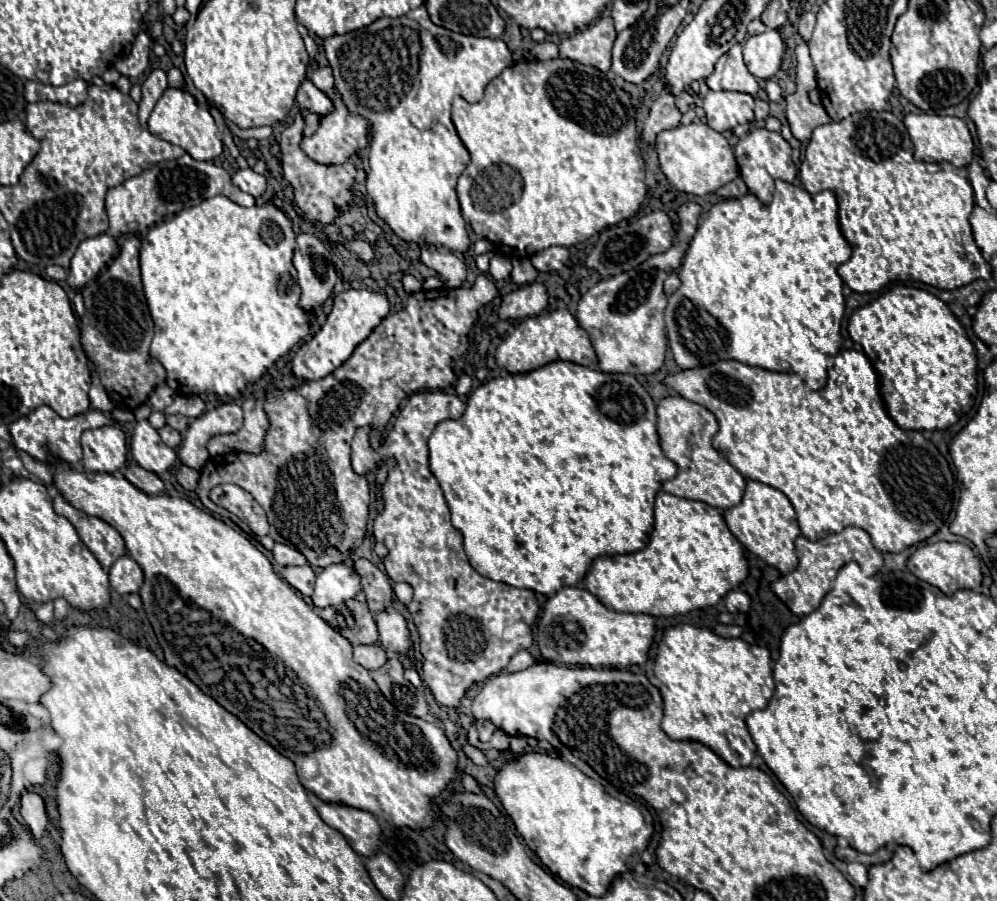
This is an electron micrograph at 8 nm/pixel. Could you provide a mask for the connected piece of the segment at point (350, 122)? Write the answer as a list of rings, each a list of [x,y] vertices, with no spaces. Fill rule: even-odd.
[[[324,66],[318,68],[316,72],[312,72],[310,80],[334,102],[334,110],[328,112],[326,116],[320,118],[320,126],[318,130],[310,136],[302,140],[302,150],[314,160],[314,162],[322,162],[322,164],[344,164],[350,156],[358,154],[360,150],[364,150],[368,146],[368,136],[370,136],[370,122],[358,114],[350,114],[342,96],[336,92],[334,86],[334,76],[332,76],[332,68]]]

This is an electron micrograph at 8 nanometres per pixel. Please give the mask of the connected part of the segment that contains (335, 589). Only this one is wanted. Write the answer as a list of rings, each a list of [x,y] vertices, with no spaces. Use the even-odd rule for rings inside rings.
[[[334,564],[318,572],[312,602],[318,608],[336,606],[336,604],[356,598],[360,590],[362,590],[362,582],[354,566]]]

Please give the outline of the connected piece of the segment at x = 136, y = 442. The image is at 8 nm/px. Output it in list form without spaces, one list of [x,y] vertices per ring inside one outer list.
[[[140,420],[134,428],[130,440],[130,452],[138,466],[150,470],[154,474],[166,472],[174,466],[174,450],[170,450],[158,436],[158,432],[150,426],[148,420]]]

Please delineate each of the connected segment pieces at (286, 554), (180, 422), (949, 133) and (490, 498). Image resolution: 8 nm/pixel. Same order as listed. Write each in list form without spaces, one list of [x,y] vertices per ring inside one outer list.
[[[274,544],[274,550],[272,550],[272,556],[276,560],[278,566],[304,566],[306,564],[306,558],[296,550],[296,548],[290,548],[286,544]]]
[[[172,414],[172,416],[166,418],[166,422],[168,422],[170,428],[174,428],[174,430],[178,430],[178,432],[182,432],[182,434],[184,434],[186,428],[188,428],[188,418],[182,416],[182,414]]]
[[[906,114],[904,124],[914,142],[914,158],[922,162],[952,162],[956,168],[966,168],[972,162],[974,140],[968,126],[954,116],[930,116],[930,114]]]
[[[562,360],[550,362],[528,374],[508,374],[492,378],[490,382],[476,388],[466,402],[466,412],[458,420],[440,422],[428,440],[430,470],[444,490],[444,498],[452,514],[452,524],[464,536],[464,550],[470,558],[472,568],[490,580],[552,596],[564,586],[580,584],[598,556],[634,554],[644,550],[654,530],[654,498],[660,492],[662,484],[678,474],[678,466],[668,460],[660,448],[656,420],[656,404],[634,376],[602,374],[600,370]]]

